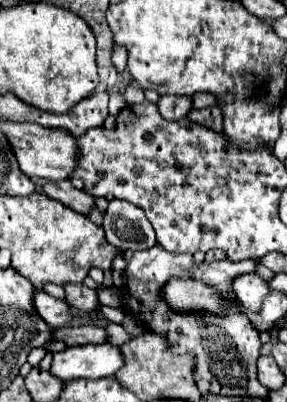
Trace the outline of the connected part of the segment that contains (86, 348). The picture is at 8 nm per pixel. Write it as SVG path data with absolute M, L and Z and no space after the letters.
M111 343L67 347L53 353L51 371L63 381L71 379L101 379L113 377L125 365L123 353Z

